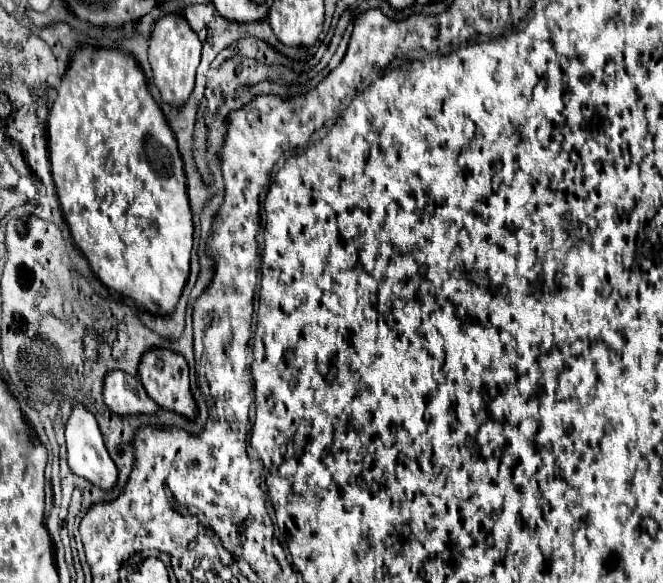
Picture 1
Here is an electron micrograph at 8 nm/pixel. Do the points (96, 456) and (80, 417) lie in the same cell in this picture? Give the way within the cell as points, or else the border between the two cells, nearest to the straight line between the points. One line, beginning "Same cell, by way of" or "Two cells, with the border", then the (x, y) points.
Same cell, by way of (89, 453)

